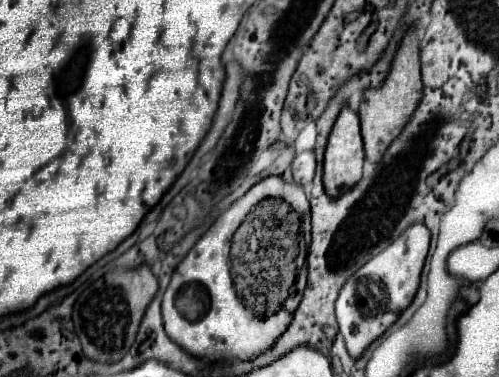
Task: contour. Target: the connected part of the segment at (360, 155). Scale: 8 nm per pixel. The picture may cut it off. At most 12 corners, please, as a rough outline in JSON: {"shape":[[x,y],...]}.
{"shape":[[344,105],[324,153],[330,197],[362,177],[358,115]]}

